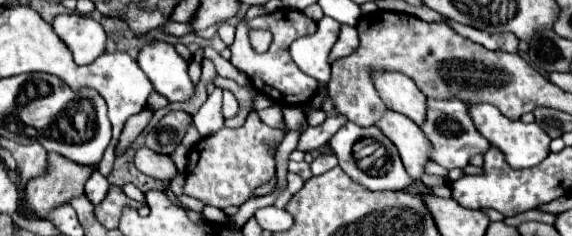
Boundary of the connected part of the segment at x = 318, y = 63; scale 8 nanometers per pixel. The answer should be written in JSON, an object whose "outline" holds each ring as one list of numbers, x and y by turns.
{"outline":[[324,16,318,22,318,30,310,36,302,36,290,46,292,60,306,72,308,76,316,78,318,82,328,82,330,80,330,50,338,38,336,32,336,20,330,16]]}

